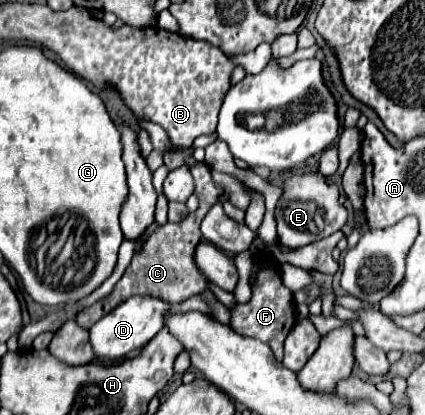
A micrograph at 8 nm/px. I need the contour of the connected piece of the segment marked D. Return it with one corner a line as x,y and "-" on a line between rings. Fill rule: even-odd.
135,295
135,297
127,299
125,303
121,303
111,313
107,313
89,331
89,335
91,335
91,347
93,347
93,353
95,353
95,361
109,365
109,363
121,361
127,353
131,353
131,351
147,345
163,329
163,313
167,309
169,309
169,305
165,301

